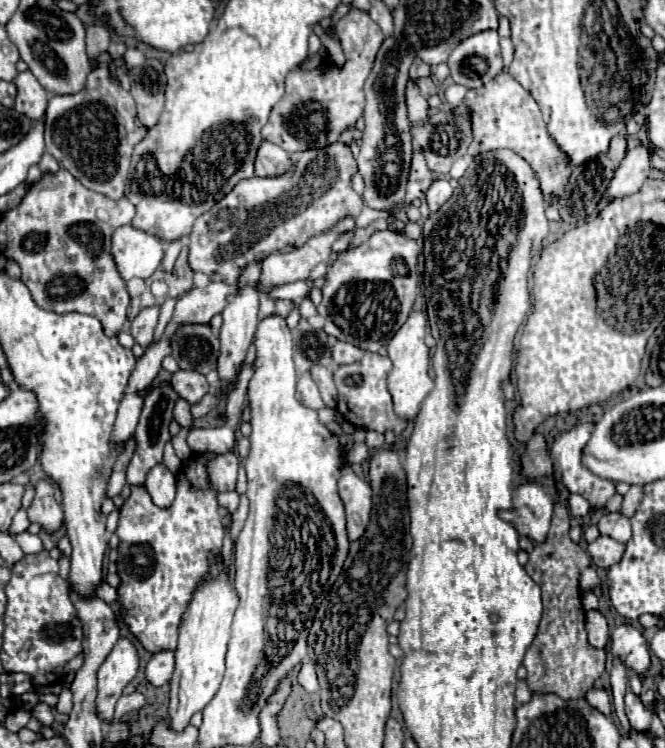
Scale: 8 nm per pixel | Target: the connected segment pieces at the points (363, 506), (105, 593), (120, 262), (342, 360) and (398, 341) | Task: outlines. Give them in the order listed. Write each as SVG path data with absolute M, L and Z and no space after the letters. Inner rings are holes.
M346 464L340 470L338 480L338 494L346 508L346 522L348 522L348 538L358 540L364 534L364 528L370 520L372 508L372 488L366 480L358 478L354 470Z
M102 582L102 584L96 588L96 596L98 596L100 600L104 600L106 604L118 602L118 590L112 588L112 586L108 586L106 582Z
M120 226L112 236L112 256L124 280L150 278L162 264L164 242L134 226Z
M336 342L334 348L332 348L332 360L336 366L342 366L342 364L354 364L356 360L360 360L364 356L364 352L348 342Z
M412 312L406 324L396 332L396 336L388 344L388 358L392 360L392 372L388 374L388 390L394 398L394 412L404 418L404 420L414 420L422 400L432 392L434 382L428 376L428 346L424 344L424 334L426 334L428 318L424 312Z

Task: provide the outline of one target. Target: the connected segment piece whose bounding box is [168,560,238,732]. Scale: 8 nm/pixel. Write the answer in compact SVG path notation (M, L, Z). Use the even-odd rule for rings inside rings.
M216 560L210 572L210 580L194 592L194 598L180 626L180 638L176 648L176 670L170 680L170 704L168 704L170 728L176 732L182 732L190 724L192 714L202 710L220 688L224 676L224 658L230 640L230 624L236 606L238 596L230 584L228 570L224 570L222 562Z

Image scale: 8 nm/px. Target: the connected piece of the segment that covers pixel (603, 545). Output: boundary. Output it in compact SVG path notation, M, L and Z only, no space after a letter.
M598 536L594 542L588 544L588 552L592 556L592 562L600 568L610 568L620 562L624 554L624 544L618 540L612 540L610 536Z

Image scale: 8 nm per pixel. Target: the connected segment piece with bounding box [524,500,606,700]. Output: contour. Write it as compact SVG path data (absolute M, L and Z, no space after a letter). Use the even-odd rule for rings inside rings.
M558 500L546 542L534 546L524 566L528 576L542 588L542 604L544 604L538 634L524 656L524 666L528 670L526 682L532 692L552 692L564 700L584 698L586 690L592 688L596 678L604 672L606 662L606 652L592 648L586 640L584 630L586 612L580 600L578 578L580 572L586 566L590 566L590 556L570 540L568 528L570 514Z

